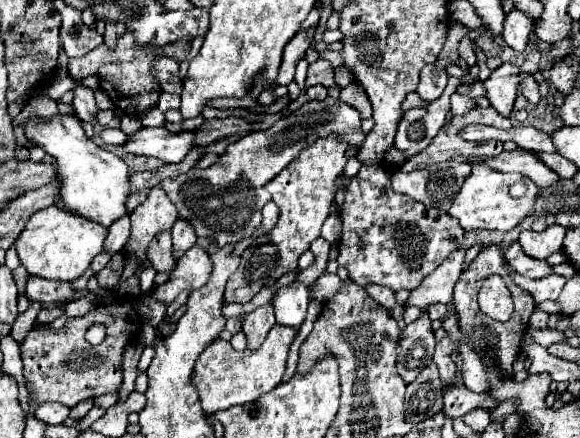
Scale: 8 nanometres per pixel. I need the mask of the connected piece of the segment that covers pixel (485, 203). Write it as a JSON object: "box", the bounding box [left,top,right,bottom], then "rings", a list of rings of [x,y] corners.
{"box":[448,165,540,231],"rings":[[[472,165],[472,173],[466,177],[460,193],[452,201],[448,215],[458,219],[464,231],[472,229],[510,231],[534,209],[534,199],[538,193],[540,189],[520,173],[498,173],[486,165]]]}

